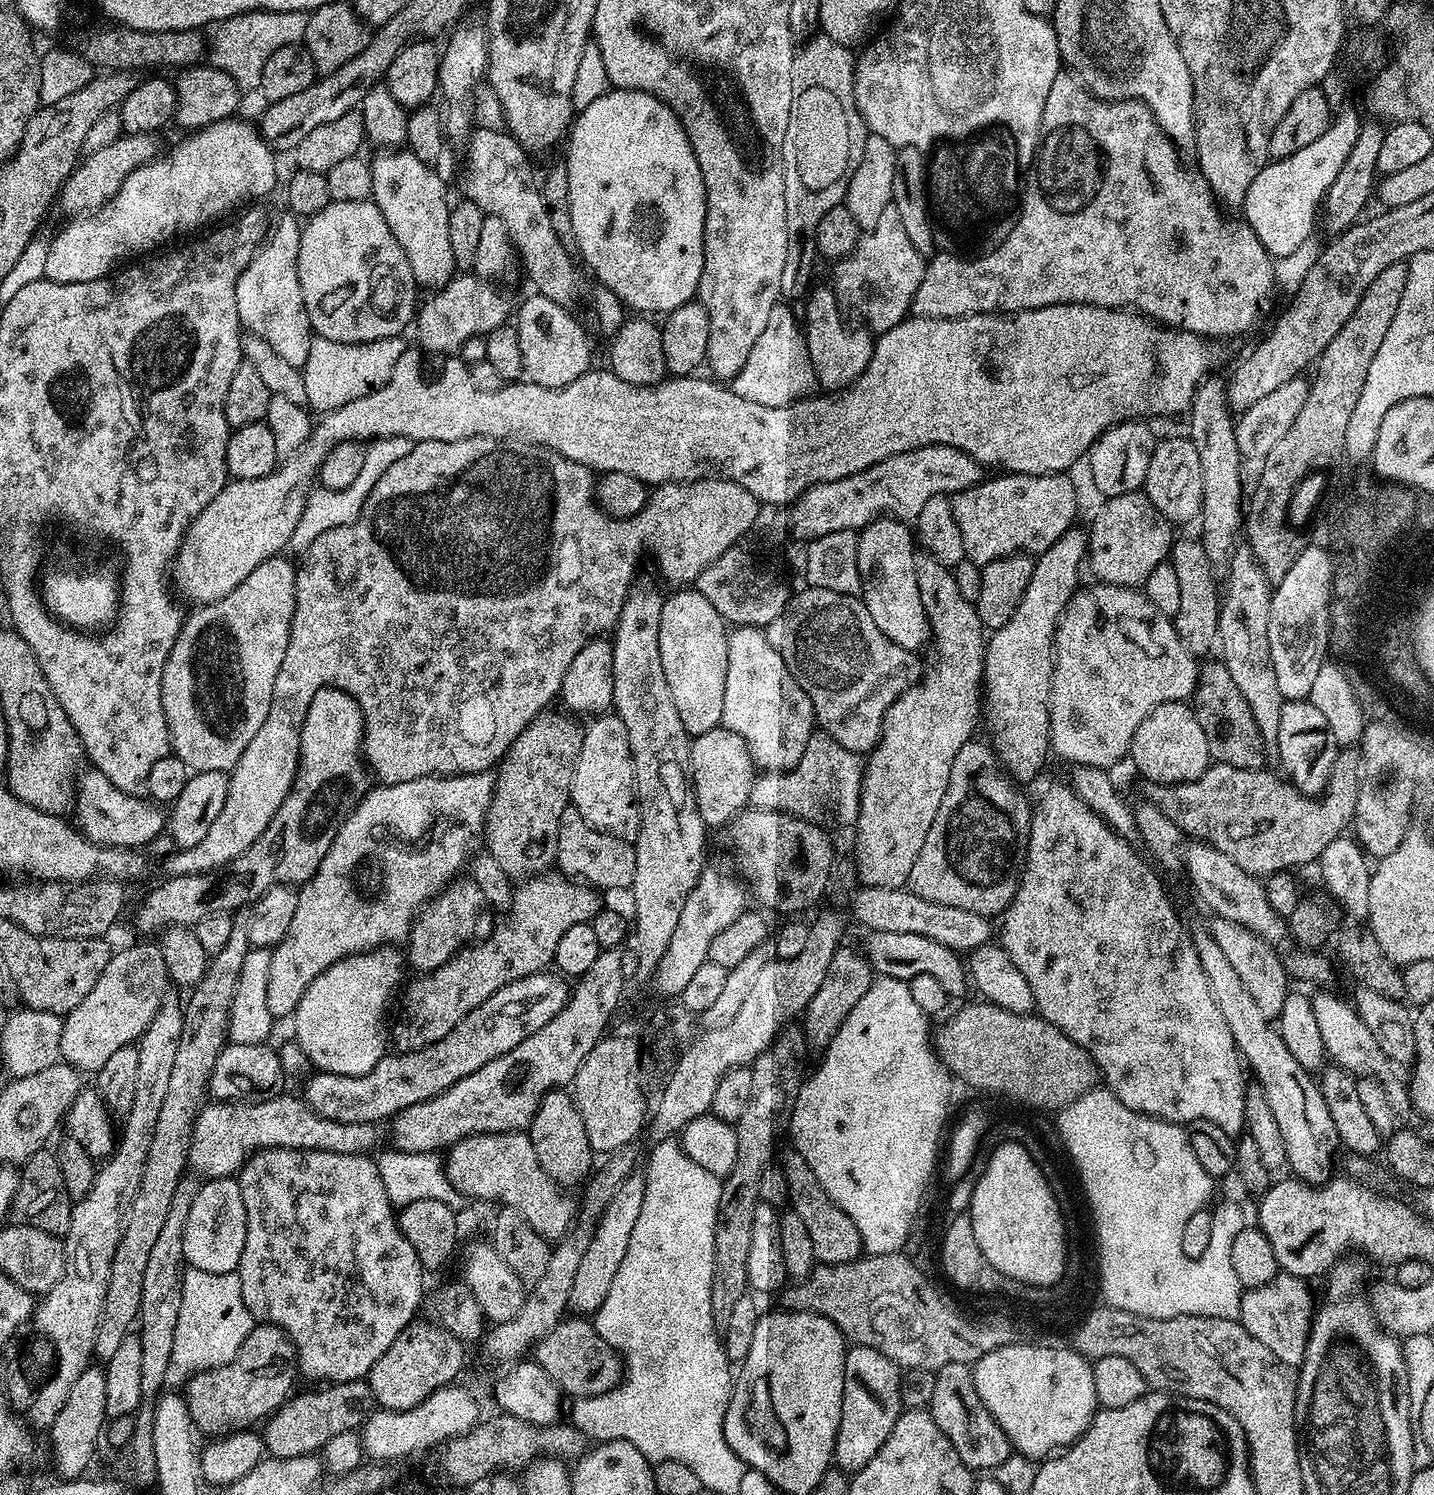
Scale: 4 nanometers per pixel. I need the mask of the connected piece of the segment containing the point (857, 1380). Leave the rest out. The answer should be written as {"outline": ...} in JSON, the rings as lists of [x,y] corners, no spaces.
{"outline":[[[861,1344],[849,1347],[844,1353],[844,1389],[842,1390],[842,1418],[834,1446],[834,1464],[845,1474],[861,1472],[882,1450],[882,1442],[890,1438],[894,1422],[900,1417],[901,1369],[890,1358]]]}

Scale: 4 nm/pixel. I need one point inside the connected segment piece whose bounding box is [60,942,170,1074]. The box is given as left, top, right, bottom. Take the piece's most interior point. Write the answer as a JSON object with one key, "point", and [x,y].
{"point":[120,1008]}

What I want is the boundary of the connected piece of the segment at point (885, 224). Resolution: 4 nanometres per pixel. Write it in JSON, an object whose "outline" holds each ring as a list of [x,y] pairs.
{"outline":[[[888,204],[886,210],[882,210],[882,215],[878,218],[878,226],[867,229],[861,235],[860,241],[856,244],[856,249],[849,256],[842,260],[835,261],[832,272],[831,287],[845,305],[860,304],[860,316],[865,320],[867,327],[873,333],[888,332],[894,326],[898,326],[909,315],[912,299],[922,286],[922,274],[926,258],[910,242],[906,229],[902,227],[902,218],[893,204]]]}

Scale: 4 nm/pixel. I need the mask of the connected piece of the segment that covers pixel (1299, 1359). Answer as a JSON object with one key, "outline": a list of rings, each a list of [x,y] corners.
{"outline":[[[1280,1272],[1272,1281],[1257,1288],[1249,1288],[1241,1298],[1239,1322],[1262,1346],[1267,1346],[1282,1362],[1293,1366],[1304,1363],[1304,1347],[1312,1328],[1314,1303],[1307,1279]]]}

